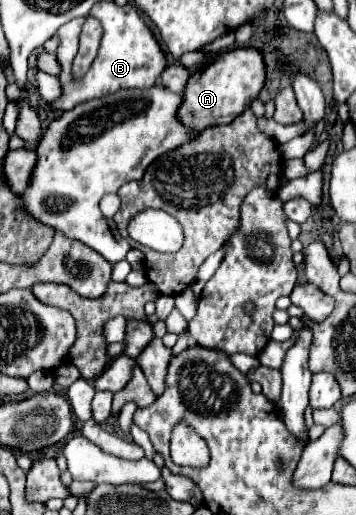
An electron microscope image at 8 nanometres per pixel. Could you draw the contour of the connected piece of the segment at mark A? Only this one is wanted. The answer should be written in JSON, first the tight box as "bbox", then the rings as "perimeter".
{"bbox":[180,47,266,131],"perimeter":[[[236,47],[222,53],[208,67],[194,71],[186,85],[184,103],[180,107],[180,119],[194,131],[202,131],[212,125],[222,125],[244,113],[258,97],[266,83],[264,55],[254,47]]]}

